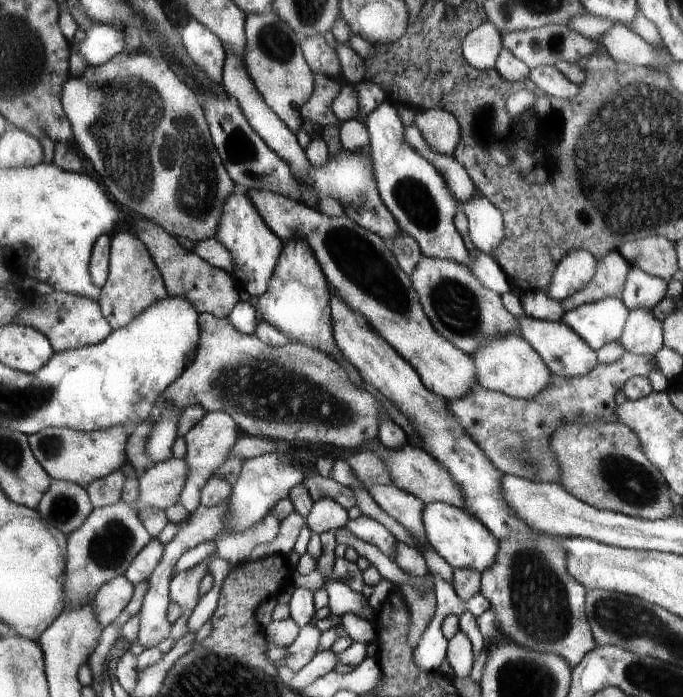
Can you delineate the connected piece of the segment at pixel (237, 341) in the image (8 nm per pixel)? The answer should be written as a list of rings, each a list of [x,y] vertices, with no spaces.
[[[201,313],[198,322],[201,338],[193,362],[186,366],[181,376],[157,398],[150,416],[133,426],[130,431],[127,458],[138,476],[152,468],[155,463],[147,453],[147,443],[165,405],[169,405],[169,412],[174,415],[179,415],[192,405],[200,405],[206,412],[225,412],[238,423],[244,435],[270,439],[278,444],[308,442],[363,450],[367,443],[378,441],[381,418],[388,416],[386,408],[370,392],[354,383],[347,370],[334,357],[295,340],[282,346],[271,347],[268,343],[262,342],[260,337],[244,334],[233,327],[228,317],[217,319],[213,314]]]

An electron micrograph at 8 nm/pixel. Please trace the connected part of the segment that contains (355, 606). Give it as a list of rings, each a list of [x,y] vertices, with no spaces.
[[[328,580],[324,587],[328,593],[328,608],[331,610],[331,617],[336,618],[346,613],[356,614],[374,621],[374,610],[368,605],[362,594],[354,592],[347,584],[337,580]]]

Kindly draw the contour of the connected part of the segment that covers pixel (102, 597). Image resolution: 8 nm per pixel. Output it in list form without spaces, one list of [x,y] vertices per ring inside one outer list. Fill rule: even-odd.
[[[126,575],[105,582],[93,596],[92,604],[102,626],[112,624],[132,598],[135,584]]]

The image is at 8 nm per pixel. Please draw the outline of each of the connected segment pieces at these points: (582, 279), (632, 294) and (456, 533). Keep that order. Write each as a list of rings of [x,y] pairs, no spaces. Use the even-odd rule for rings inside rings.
[[[575,249],[574,254],[566,257],[566,262],[553,274],[546,293],[552,300],[562,302],[576,291],[588,286],[595,275],[597,260],[584,249]]]
[[[633,267],[628,274],[621,301],[629,311],[650,311],[660,301],[666,300],[666,296],[667,282],[664,279]]]
[[[429,502],[422,509],[425,538],[452,568],[471,568],[484,573],[497,558],[498,540],[470,511],[443,502]]]

